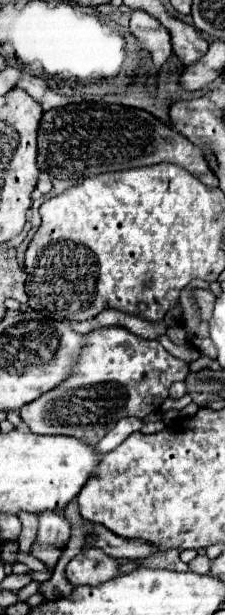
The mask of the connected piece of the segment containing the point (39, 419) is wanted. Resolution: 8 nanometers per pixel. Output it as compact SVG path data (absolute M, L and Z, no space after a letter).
M100 327L86 335L86 345L76 359L72 375L60 383L56 389L44 393L32 403L20 409L22 421L28 425L32 433L40 435L72 435L78 439L86 439L96 445L120 419L124 417L146 417L160 409L162 401L168 397L168 389L174 381L184 381L190 373L188 365L182 359L172 357L158 341L144 339L130 333L124 327Z

